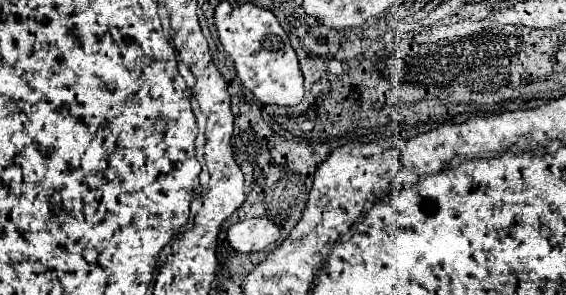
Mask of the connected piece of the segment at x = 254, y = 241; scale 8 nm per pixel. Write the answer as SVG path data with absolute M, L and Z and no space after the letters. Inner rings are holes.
M244 219L228 229L228 241L238 253L256 253L280 237L278 227L268 219Z

